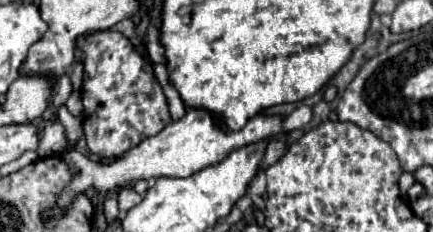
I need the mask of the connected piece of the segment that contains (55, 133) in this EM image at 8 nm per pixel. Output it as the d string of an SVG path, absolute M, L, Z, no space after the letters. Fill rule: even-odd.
M49 121L47 127L43 129L43 137L39 141L39 157L51 157L57 153L63 153L63 149L67 147L67 139L65 139L65 131L63 125L59 121Z

